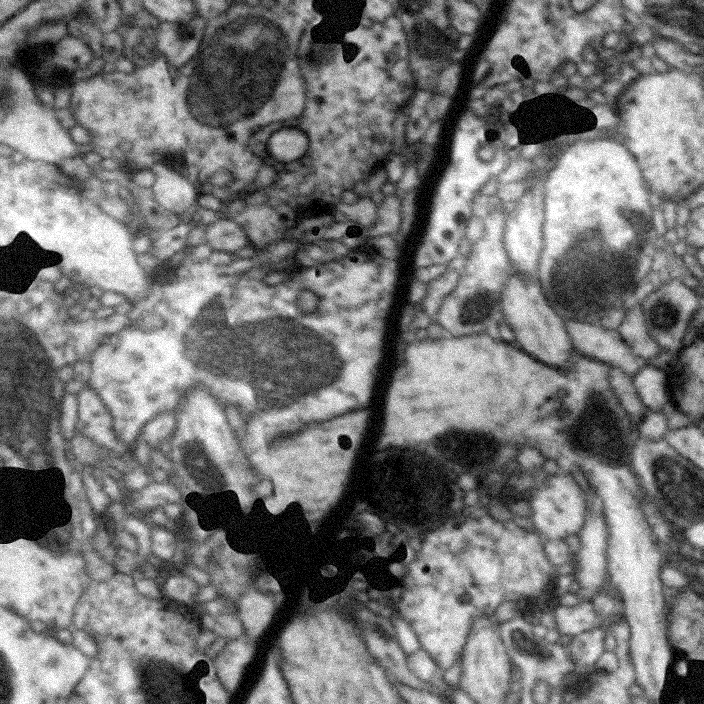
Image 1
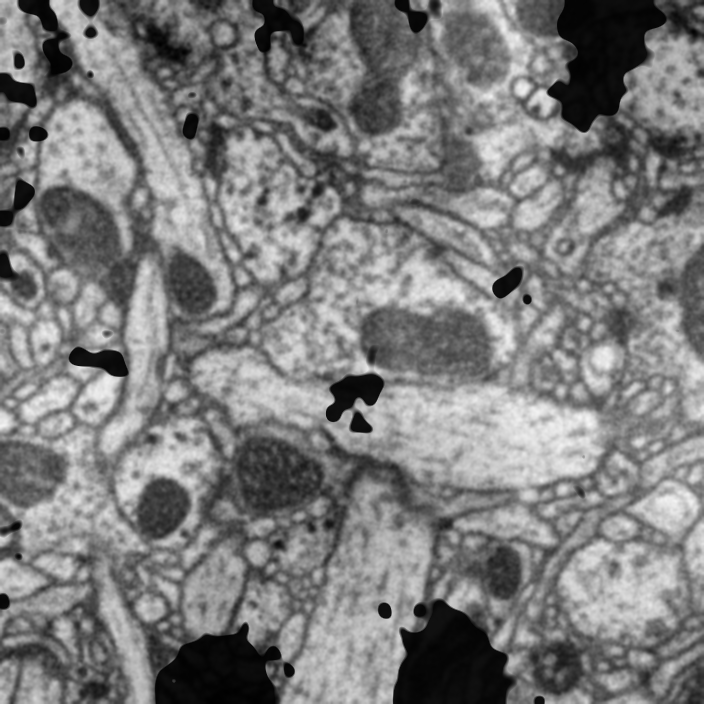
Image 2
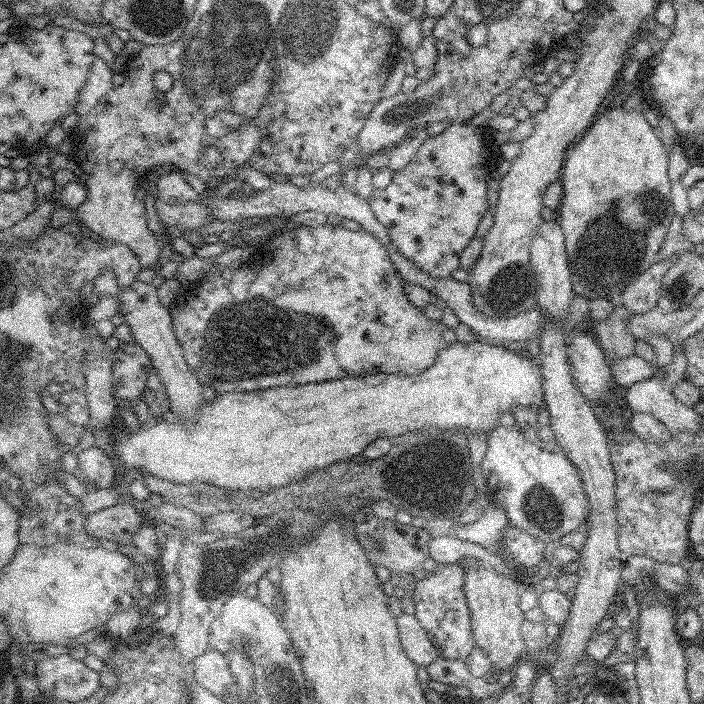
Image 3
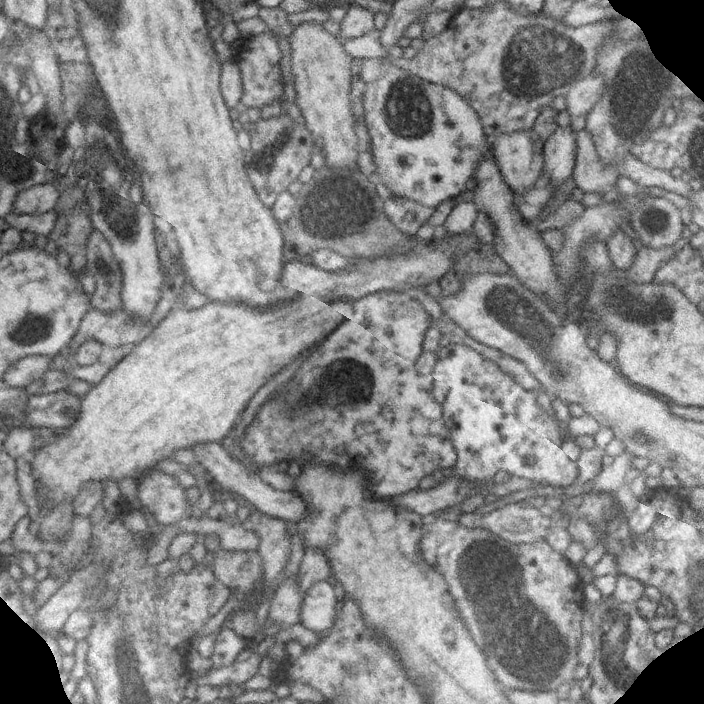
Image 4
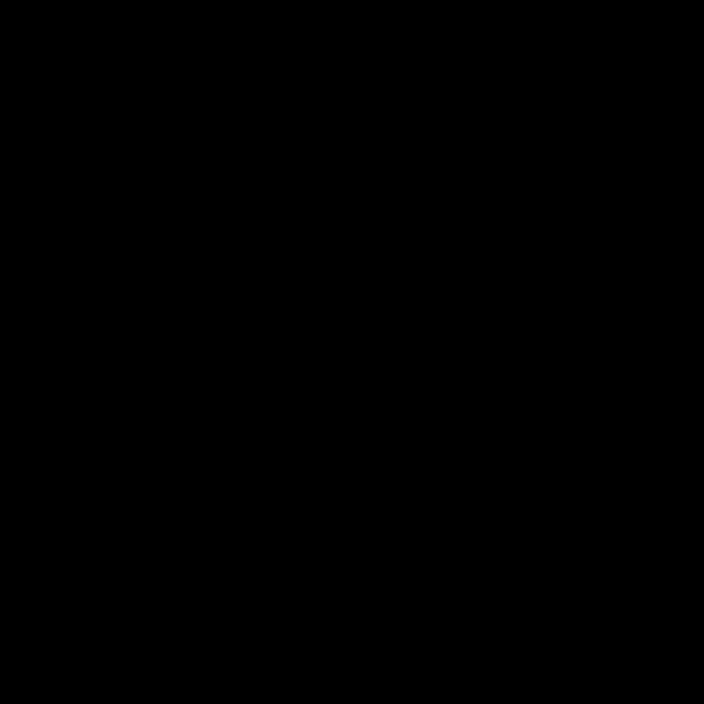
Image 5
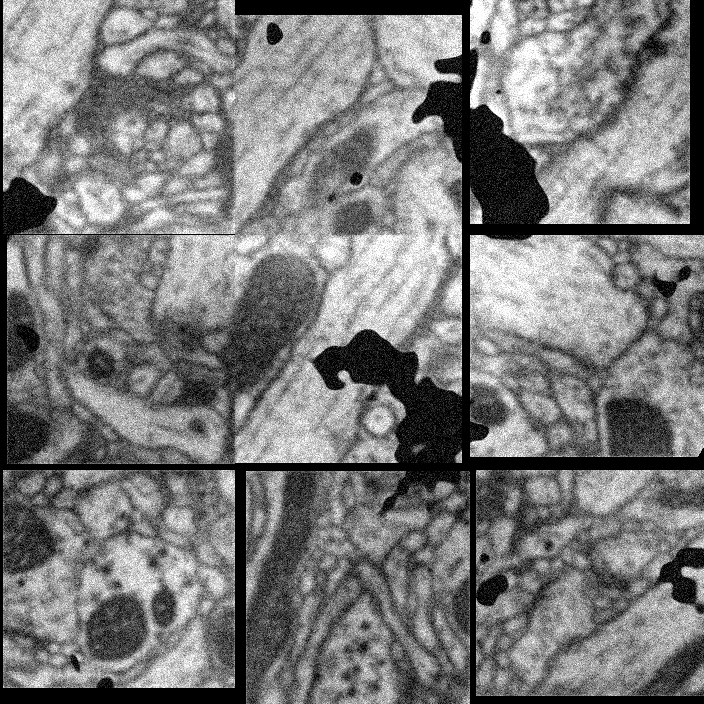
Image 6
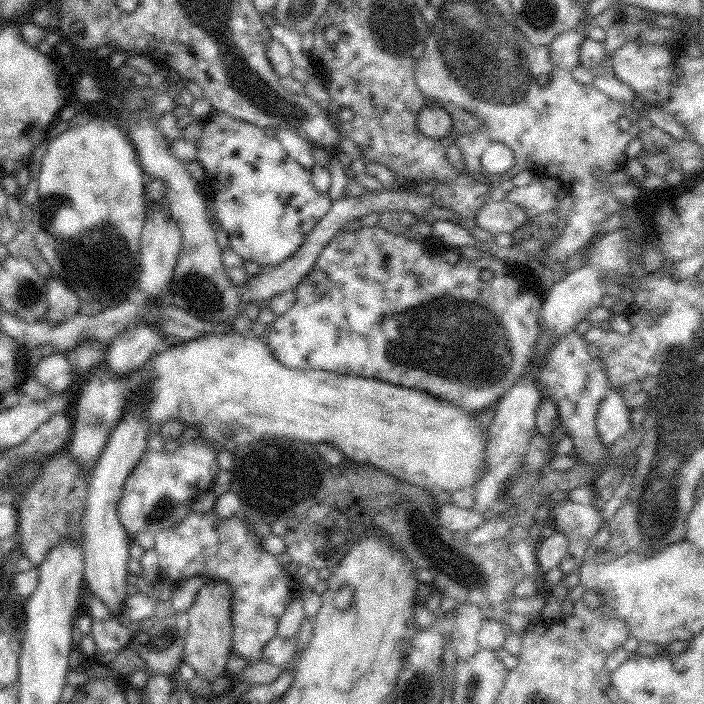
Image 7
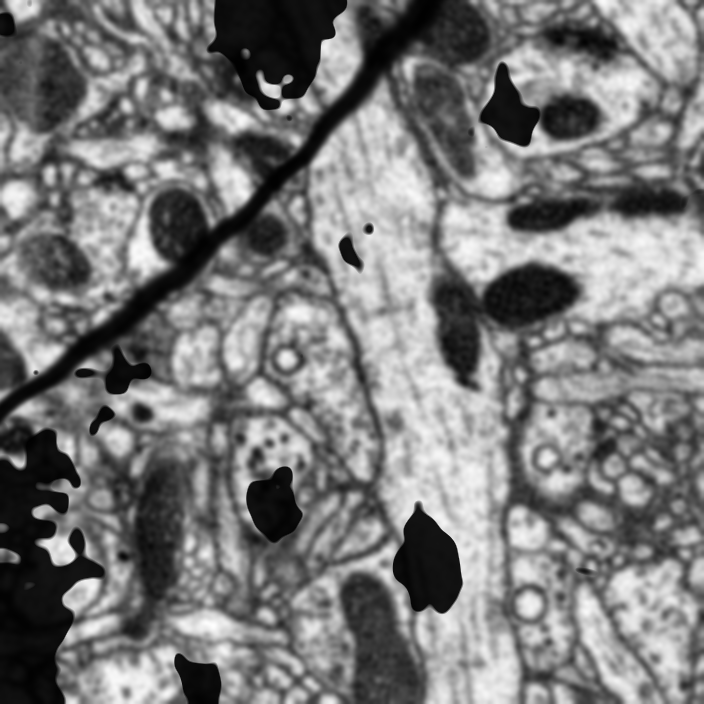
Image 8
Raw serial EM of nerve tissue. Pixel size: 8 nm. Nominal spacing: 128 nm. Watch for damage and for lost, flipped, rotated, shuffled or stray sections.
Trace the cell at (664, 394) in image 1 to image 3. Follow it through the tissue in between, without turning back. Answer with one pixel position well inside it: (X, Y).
(626, 373)

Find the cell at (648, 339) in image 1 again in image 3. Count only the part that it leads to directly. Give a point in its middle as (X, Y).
(640, 296)

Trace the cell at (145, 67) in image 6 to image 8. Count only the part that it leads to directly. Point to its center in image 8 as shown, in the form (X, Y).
(595, 517)

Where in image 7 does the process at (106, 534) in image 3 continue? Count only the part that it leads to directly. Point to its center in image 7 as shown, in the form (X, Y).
(579, 523)

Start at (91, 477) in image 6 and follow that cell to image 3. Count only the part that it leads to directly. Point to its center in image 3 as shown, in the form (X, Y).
(649, 397)

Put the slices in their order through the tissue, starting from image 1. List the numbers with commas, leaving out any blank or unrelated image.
1, 7, 3, 2, 4, 6, 8

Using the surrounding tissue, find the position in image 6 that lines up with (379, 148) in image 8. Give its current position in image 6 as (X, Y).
(312, 85)

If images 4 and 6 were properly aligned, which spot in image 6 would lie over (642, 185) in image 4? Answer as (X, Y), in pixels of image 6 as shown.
(73, 395)

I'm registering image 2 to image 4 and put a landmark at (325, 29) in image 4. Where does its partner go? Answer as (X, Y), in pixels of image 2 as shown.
(185, 622)

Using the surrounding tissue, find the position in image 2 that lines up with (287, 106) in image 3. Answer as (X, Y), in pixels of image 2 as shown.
(416, 106)

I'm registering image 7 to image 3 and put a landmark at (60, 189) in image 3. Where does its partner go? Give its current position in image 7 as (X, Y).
(643, 189)

